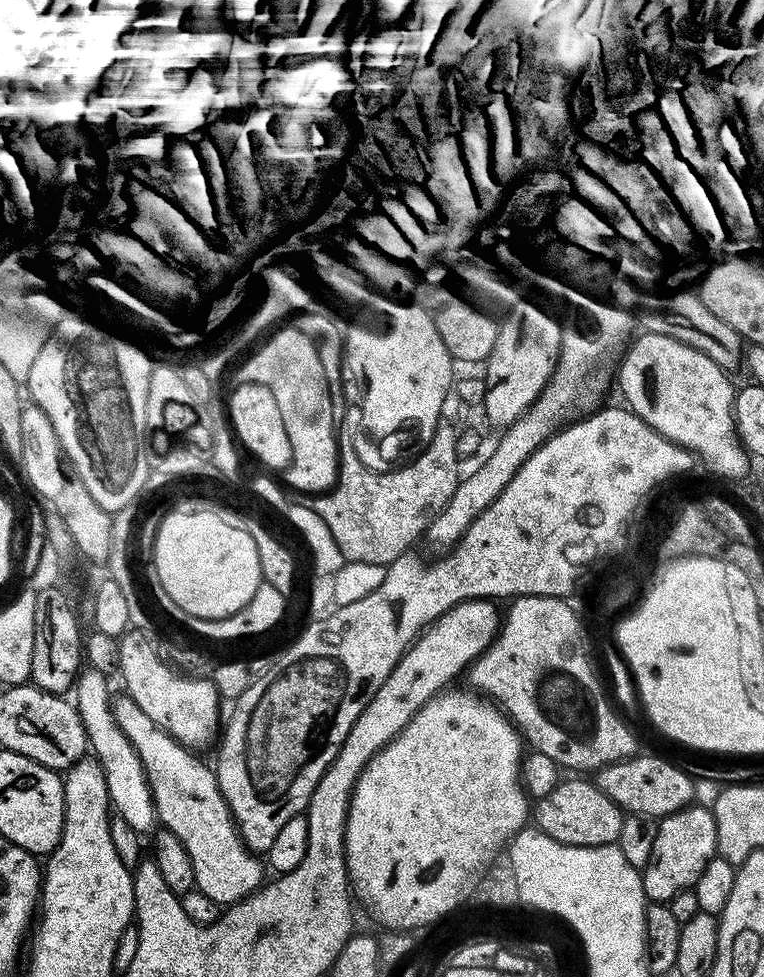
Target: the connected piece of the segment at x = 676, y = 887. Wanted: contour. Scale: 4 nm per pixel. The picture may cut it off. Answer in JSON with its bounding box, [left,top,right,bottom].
[642,806,718,902]

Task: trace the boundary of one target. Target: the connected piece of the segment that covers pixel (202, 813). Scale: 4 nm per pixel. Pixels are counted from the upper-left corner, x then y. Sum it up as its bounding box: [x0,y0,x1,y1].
[112,695,266,906]

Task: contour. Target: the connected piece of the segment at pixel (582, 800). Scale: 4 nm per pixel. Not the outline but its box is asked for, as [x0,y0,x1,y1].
[538,779,625,846]

